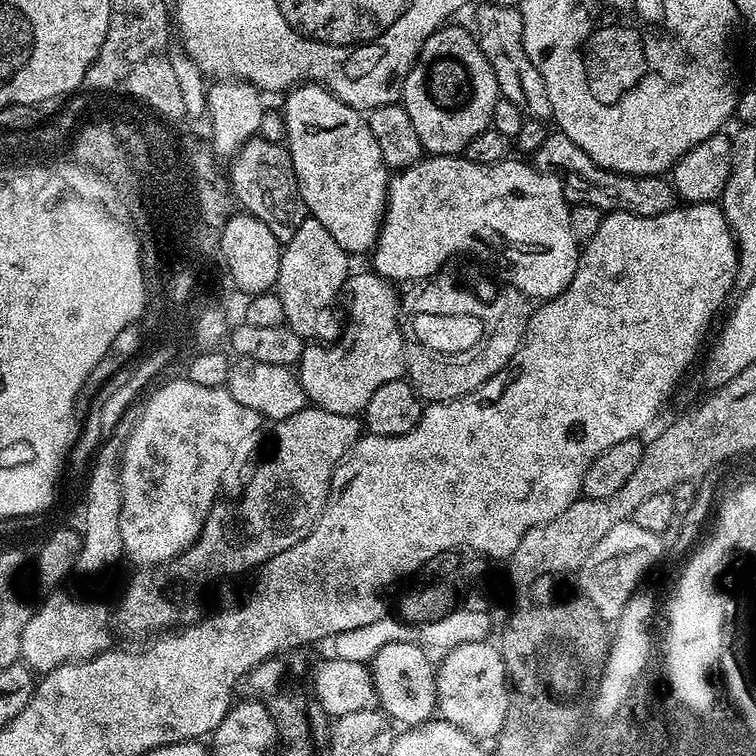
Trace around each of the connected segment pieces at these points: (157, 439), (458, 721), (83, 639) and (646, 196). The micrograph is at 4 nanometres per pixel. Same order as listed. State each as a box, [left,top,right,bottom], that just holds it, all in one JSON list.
[[120,378,262,566],[436,641,505,734],[20,592,110,674],[534,130,678,216]]

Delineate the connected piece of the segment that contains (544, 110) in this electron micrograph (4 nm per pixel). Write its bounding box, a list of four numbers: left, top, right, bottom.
[474,2,552,122]

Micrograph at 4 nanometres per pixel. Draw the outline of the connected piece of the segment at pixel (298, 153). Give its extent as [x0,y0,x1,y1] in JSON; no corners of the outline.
[282,82,390,253]

